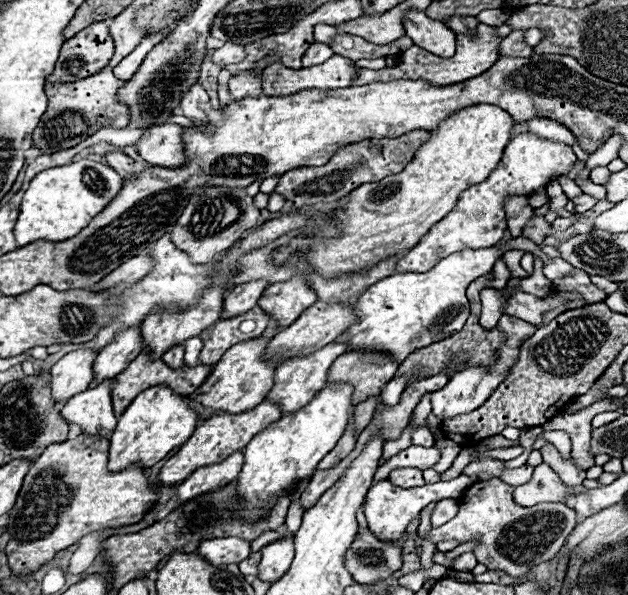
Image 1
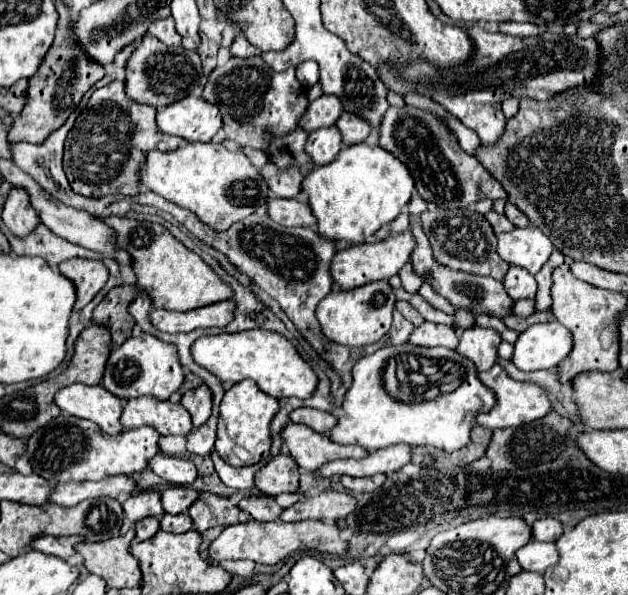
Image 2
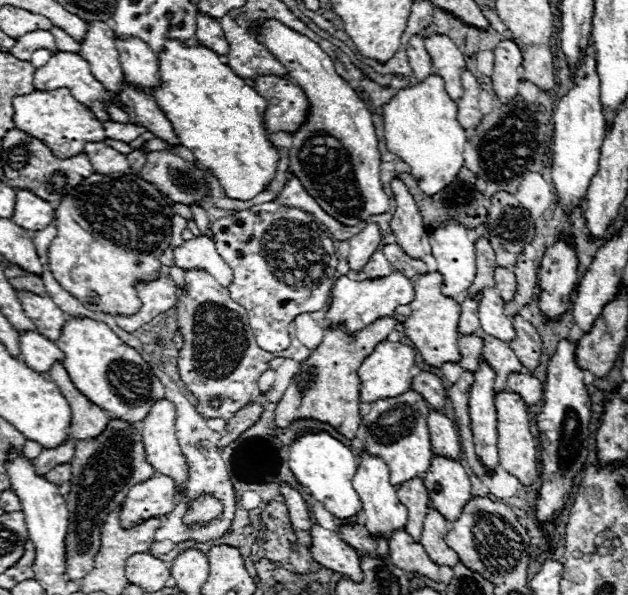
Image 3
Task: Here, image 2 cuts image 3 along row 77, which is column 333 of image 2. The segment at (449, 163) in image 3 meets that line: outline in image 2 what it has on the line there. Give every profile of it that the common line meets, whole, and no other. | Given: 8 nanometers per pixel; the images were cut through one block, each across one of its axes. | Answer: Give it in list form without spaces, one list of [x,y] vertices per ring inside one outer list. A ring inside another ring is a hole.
[[[398,346],[396,348],[398,354],[400,352],[414,352],[414,354],[422,354],[428,358],[446,358],[452,362],[458,362],[466,368],[466,376],[464,382],[460,384],[460,388],[456,388],[450,394],[440,394],[434,400],[428,402],[400,402],[394,400],[386,388],[384,388],[384,368],[378,366],[378,352],[370,354],[370,356],[362,356],[356,366],[352,368],[352,386],[346,392],[346,400],[342,404],[344,414],[338,418],[338,424],[330,430],[330,438],[334,442],[340,444],[358,444],[366,450],[378,450],[378,448],[388,448],[394,444],[410,444],[410,446],[436,446],[444,452],[454,452],[464,448],[464,444],[468,444],[470,432],[472,432],[472,424],[476,414],[480,412],[488,412],[492,410],[492,406],[496,404],[496,394],[492,394],[492,390],[488,390],[488,386],[480,384],[478,372],[472,366],[472,360],[460,356],[454,350],[446,350],[446,348],[422,348],[422,346]]]

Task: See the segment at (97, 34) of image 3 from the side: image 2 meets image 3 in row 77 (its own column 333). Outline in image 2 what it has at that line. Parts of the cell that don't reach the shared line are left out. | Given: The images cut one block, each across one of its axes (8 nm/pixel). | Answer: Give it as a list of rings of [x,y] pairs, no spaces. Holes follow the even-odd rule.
[[[324,94],[320,98],[316,98],[314,102],[310,102],[308,110],[304,112],[304,116],[300,118],[300,128],[312,132],[324,126],[332,126],[336,124],[336,118],[340,118],[340,114],[344,112],[344,108],[340,106],[340,100],[334,94]]]

